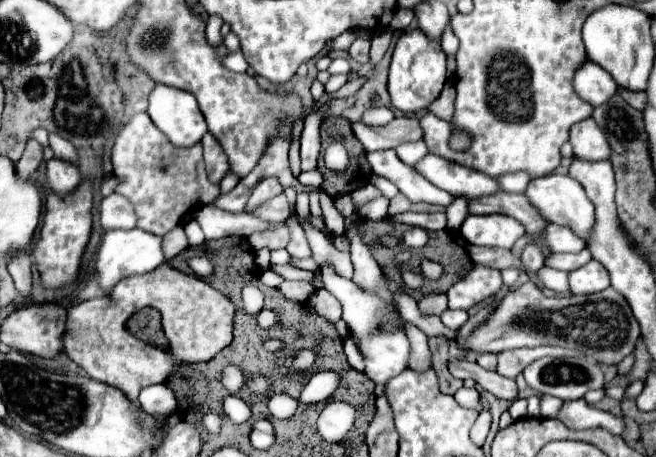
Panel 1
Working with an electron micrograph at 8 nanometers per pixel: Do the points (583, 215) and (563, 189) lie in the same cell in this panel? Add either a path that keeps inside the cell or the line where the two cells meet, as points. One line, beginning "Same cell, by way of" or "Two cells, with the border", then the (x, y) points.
Same cell, by way of (578, 200)

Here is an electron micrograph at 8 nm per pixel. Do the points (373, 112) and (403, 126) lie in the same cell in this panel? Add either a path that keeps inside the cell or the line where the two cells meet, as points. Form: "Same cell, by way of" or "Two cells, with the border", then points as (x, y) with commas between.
Two cells, with the border (361, 121), (371, 126), (382, 126), (387, 125), (390, 121), (392, 121), (392, 119), (395, 118)

